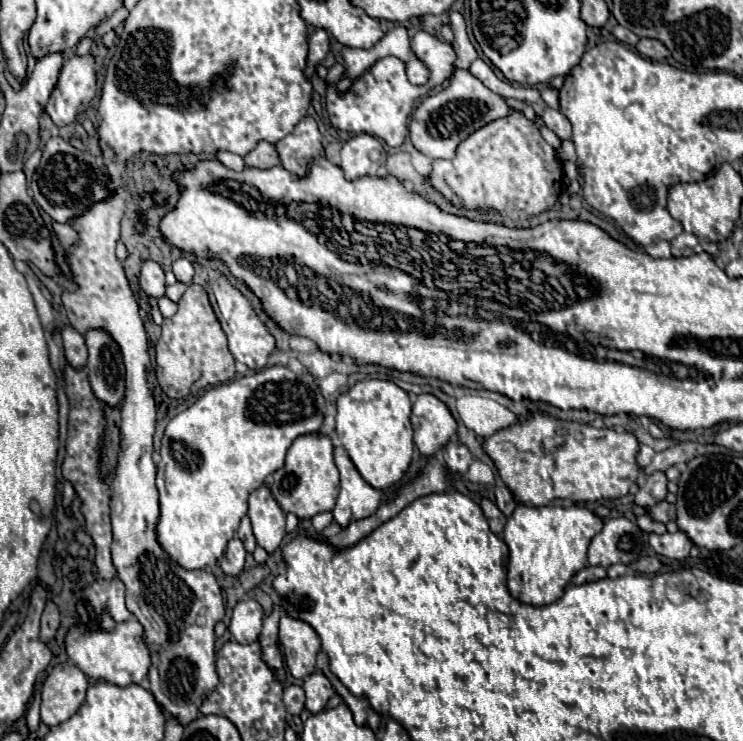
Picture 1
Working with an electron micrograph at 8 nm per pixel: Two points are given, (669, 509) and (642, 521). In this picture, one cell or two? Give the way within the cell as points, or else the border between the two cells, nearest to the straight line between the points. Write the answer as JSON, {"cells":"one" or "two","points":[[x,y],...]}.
{"cells":"two","points":[[648,514],[650,515],[650,517],[652,517],[652,519],[656,520],[657,522],[666,524]]}

